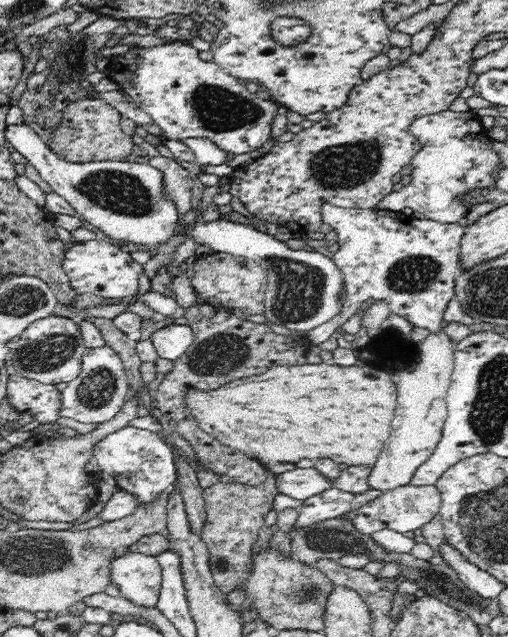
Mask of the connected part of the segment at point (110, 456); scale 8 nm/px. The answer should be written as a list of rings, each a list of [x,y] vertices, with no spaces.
[[[126,426],[107,435],[93,447],[93,463],[101,473],[115,479],[118,489],[136,495],[138,505],[155,501],[167,487],[176,483],[177,470],[170,448],[155,433]]]

